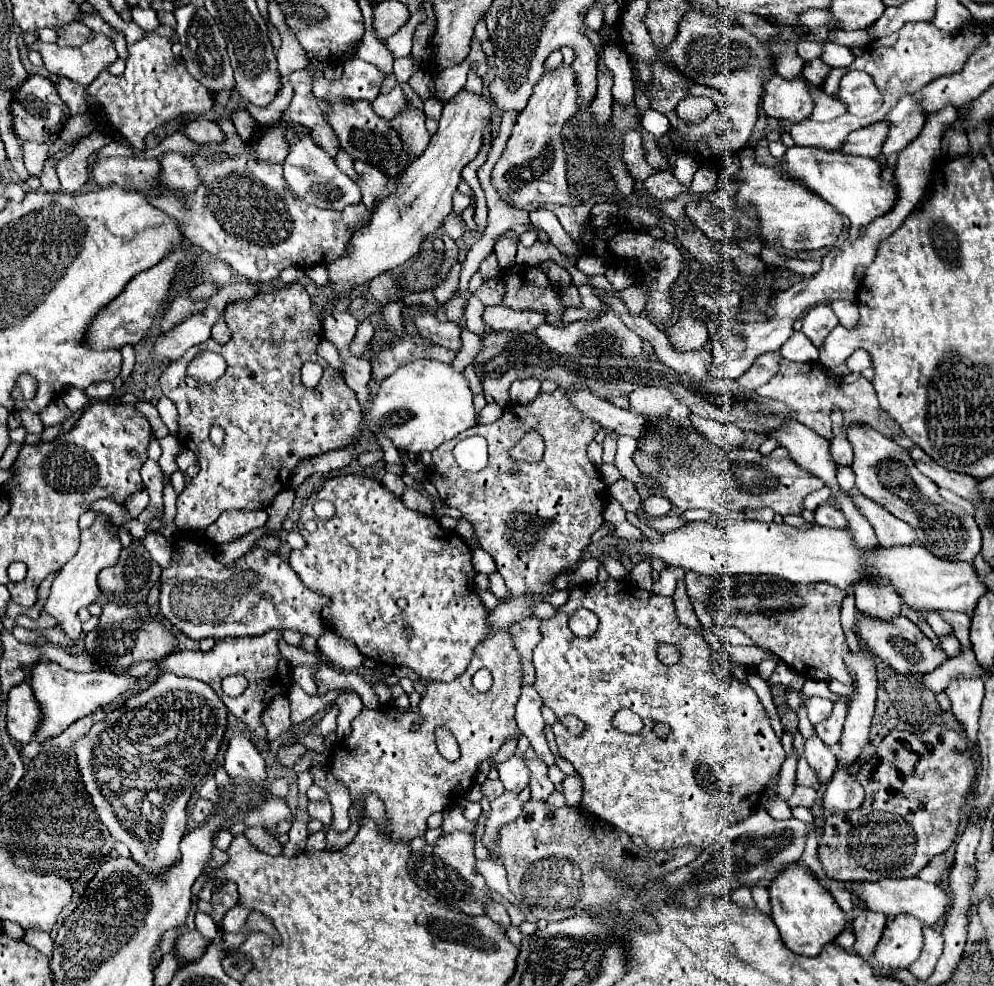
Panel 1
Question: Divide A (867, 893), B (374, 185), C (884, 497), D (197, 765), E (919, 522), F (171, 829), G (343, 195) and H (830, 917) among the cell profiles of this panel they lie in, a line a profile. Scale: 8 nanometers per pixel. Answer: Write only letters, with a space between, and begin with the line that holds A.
A
B
C E
D F
G
H

